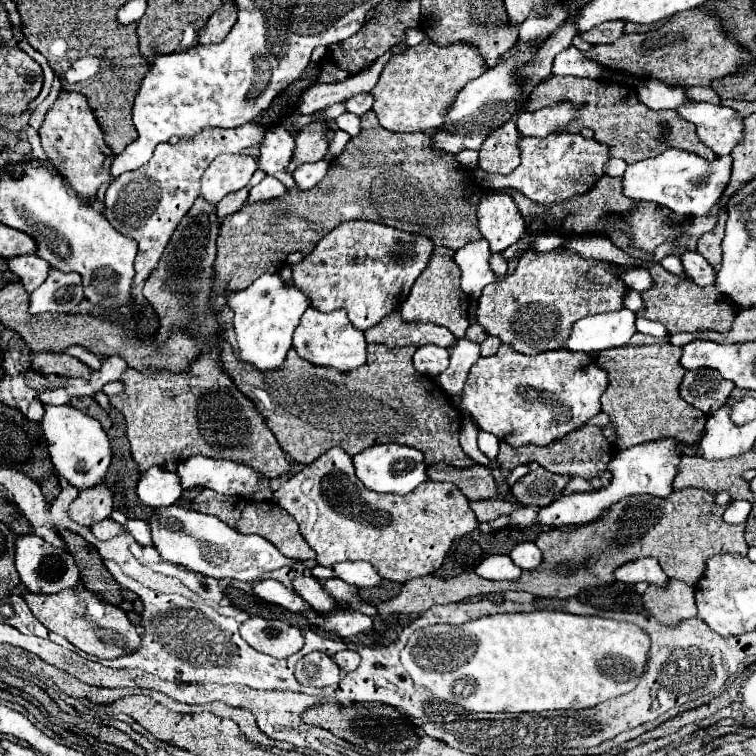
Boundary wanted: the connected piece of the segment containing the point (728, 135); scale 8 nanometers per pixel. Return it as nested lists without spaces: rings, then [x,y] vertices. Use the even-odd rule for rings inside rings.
[[[694,103],[684,105],[678,113],[696,125],[700,141],[716,155],[728,155],[744,137],[744,117],[736,109],[712,103]]]

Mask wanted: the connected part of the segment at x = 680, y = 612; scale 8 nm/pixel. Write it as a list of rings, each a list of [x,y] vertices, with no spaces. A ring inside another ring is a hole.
[[[670,579],[670,585],[666,589],[650,585],[642,595],[642,601],[646,611],[650,611],[658,623],[668,627],[676,627],[680,621],[696,617],[694,589],[682,581]]]

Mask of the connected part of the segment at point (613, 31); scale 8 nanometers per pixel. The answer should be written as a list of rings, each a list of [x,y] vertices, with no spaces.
[[[606,21],[602,25],[596,25],[590,31],[580,33],[580,37],[592,45],[596,43],[614,43],[618,37],[624,35],[624,21]]]

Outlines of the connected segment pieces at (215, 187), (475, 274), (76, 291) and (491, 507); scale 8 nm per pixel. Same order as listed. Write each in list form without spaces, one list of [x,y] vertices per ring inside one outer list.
[[[218,155],[202,175],[200,195],[216,205],[228,193],[246,187],[256,169],[258,165],[250,155]]]
[[[484,237],[466,243],[454,255],[454,261],[462,271],[462,291],[473,300],[479,299],[482,289],[488,283],[498,281],[498,275],[490,267],[490,257],[492,257],[490,243]]]
[[[52,269],[48,273],[46,283],[42,283],[30,295],[30,313],[34,315],[44,311],[74,313],[74,307],[78,307],[82,301],[84,301],[82,277],[78,273],[64,273]]]
[[[486,499],[486,501],[470,501],[470,507],[476,513],[478,521],[494,521],[500,515],[514,513],[522,505],[506,501],[506,499]]]

